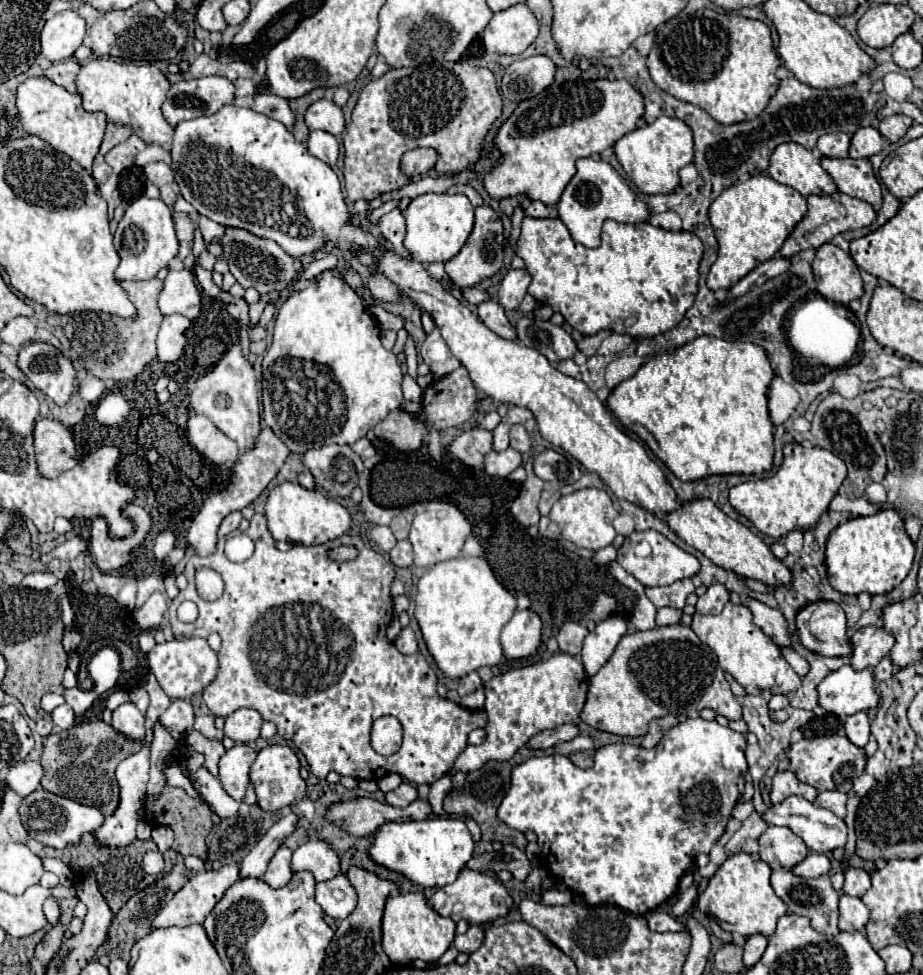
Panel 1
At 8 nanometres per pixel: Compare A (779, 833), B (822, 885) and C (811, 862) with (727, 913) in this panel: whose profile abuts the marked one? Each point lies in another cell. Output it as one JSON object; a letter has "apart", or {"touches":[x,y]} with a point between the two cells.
{"A":{"touches":[767,863]},"B":{"touches":[775,893]},"C":"apart"}

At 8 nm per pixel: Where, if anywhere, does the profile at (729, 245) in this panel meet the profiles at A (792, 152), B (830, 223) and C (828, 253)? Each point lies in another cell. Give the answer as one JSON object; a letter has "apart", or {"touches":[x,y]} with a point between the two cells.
{"A":{"touches":[785,185]},"B":{"touches":[795,225]},"C":"apart"}

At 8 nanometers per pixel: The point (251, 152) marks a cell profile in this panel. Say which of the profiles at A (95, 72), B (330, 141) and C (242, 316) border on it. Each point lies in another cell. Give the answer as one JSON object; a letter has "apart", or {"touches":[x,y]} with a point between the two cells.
{"A":{"touches":[165,119]},"B":{"touches":[317,157]},"C":"apart"}

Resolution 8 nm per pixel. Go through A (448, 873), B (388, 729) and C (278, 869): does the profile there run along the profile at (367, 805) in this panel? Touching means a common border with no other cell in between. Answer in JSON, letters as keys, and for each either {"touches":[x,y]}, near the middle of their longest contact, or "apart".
{"A":{"touches":[400,822]},"B":"apart","C":"apart"}

